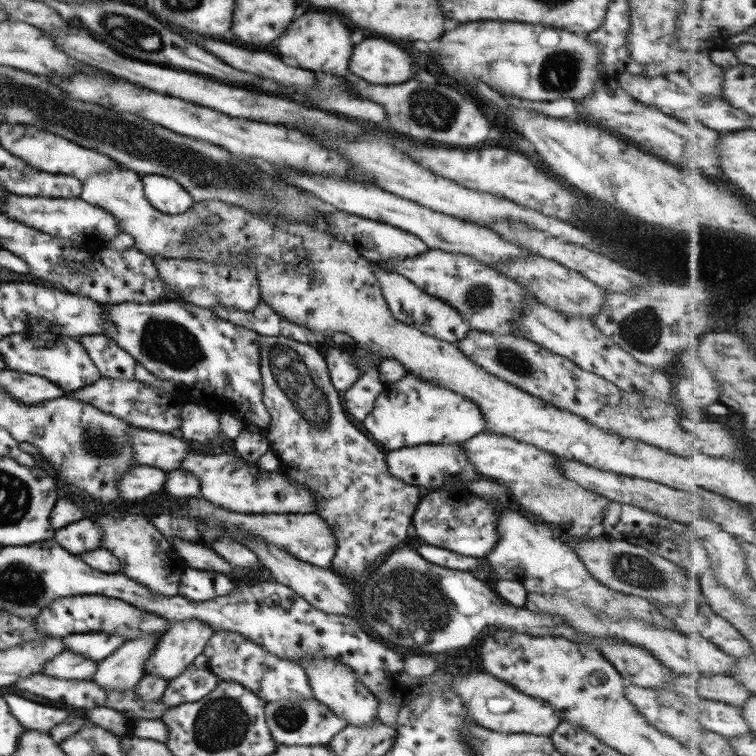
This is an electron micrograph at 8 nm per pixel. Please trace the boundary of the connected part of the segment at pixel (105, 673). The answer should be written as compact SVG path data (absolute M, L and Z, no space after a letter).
M163 633L145 635L141 639L125 641L107 658L97 663L90 681L105 690L127 690L143 675L143 663L155 650L155 644Z

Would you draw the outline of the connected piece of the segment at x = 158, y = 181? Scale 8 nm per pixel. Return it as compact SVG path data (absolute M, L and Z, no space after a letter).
M149 174L140 179L145 200L165 215L184 213L194 203L191 195L171 178Z

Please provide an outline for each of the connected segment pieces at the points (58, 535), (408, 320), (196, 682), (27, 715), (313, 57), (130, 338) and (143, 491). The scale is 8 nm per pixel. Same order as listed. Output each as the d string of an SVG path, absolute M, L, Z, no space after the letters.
M83 518L55 530L53 540L69 554L79 555L101 548L102 530L93 521Z
M374 263L371 264L372 271L377 277L385 305L388 307L395 321L412 326L430 337L454 344L470 331L469 325L464 321L464 318L456 308L449 306L441 299L429 296L429 294L422 291L410 280L403 278L400 274L387 272L384 268L380 268Z
M191 664L172 680L167 681L161 703L175 707L184 703L193 703L209 694L219 678L209 670L201 670Z
M7 694L5 702L9 706L8 710L15 720L23 726L24 730L39 730L39 732L49 732L53 726L64 722L67 716L72 714L72 710L67 708L51 708L51 706L41 706L29 700L23 700L19 696Z
M309 12L293 20L285 28L281 38L277 38L277 44L275 44L277 54L285 58L293 58L299 68L313 70L313 72L329 72L335 76L341 76L347 72L351 48L353 48L351 30L337 16L327 16L319 12Z
M175 298L149 304L105 303L100 307L103 335L147 372L179 384L186 400L231 415L245 425L267 428L270 417L262 403L259 334L217 318L210 309Z
M135 465L121 473L116 480L118 498L122 501L139 500L162 490L166 471L152 467Z

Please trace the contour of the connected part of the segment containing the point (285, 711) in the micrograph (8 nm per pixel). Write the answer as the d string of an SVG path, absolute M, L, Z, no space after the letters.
M286 698L285 700L275 700L266 702L263 707L263 716L268 726L271 738L275 744L301 744L301 746L323 746L328 744L331 737L334 737L346 722L333 715L325 705L321 705L314 698Z

